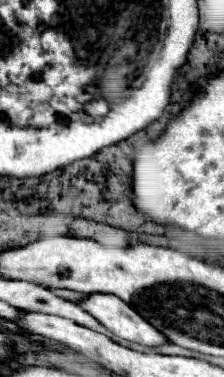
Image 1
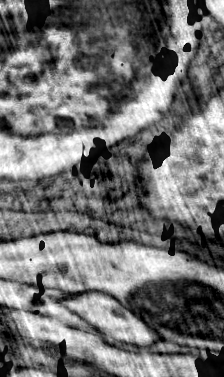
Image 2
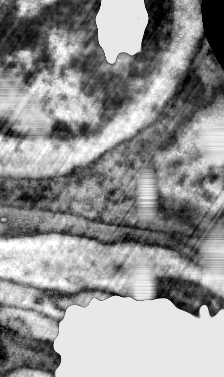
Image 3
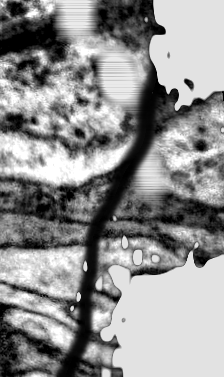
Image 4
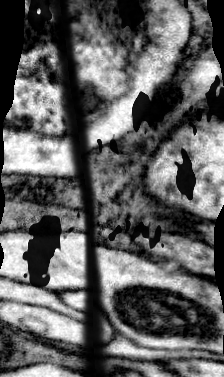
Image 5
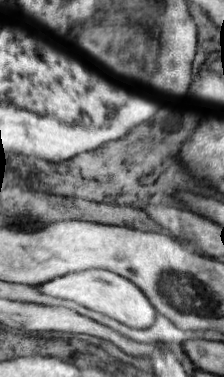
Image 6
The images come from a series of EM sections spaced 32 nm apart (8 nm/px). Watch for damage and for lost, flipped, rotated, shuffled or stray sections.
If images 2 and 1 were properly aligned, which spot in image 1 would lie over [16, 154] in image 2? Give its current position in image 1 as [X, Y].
[15, 148]

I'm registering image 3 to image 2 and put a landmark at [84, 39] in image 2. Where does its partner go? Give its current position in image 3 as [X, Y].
[82, 36]

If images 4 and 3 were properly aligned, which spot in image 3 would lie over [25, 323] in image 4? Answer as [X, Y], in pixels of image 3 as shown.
[7, 321]

